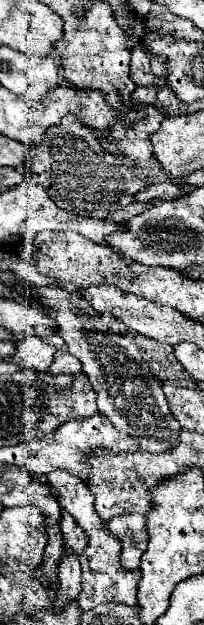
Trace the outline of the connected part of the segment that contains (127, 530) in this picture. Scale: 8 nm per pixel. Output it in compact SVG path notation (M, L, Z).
M125 514L107 520L105 528L121 542L121 566L135 570L149 544L149 538L145 538L145 518L141 514Z

